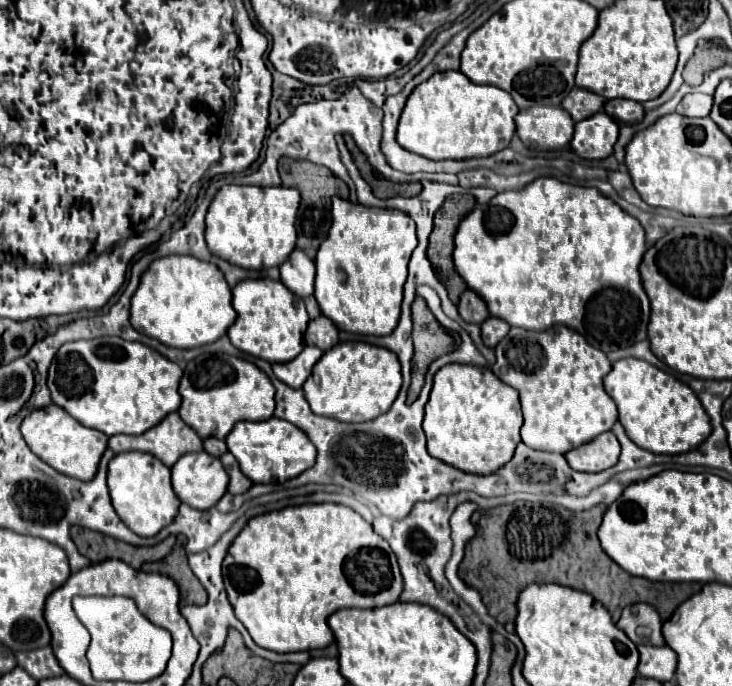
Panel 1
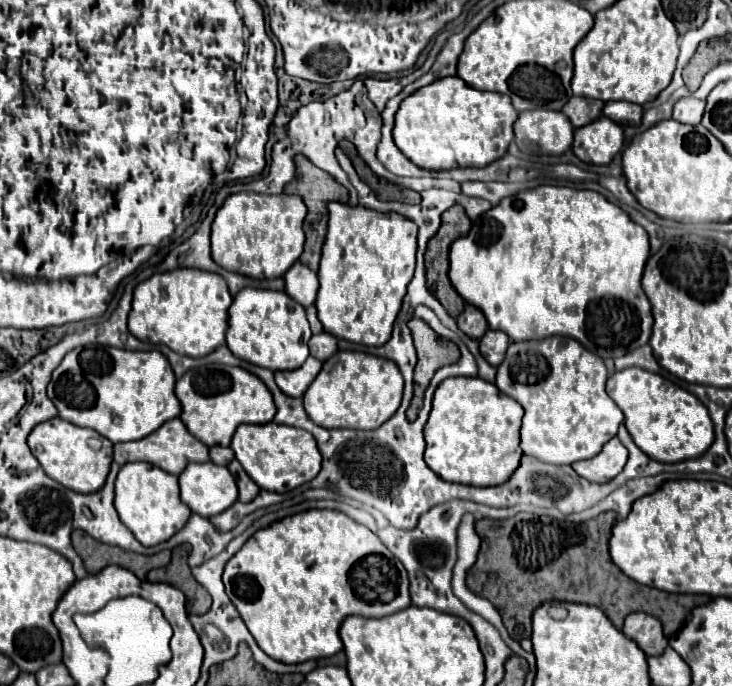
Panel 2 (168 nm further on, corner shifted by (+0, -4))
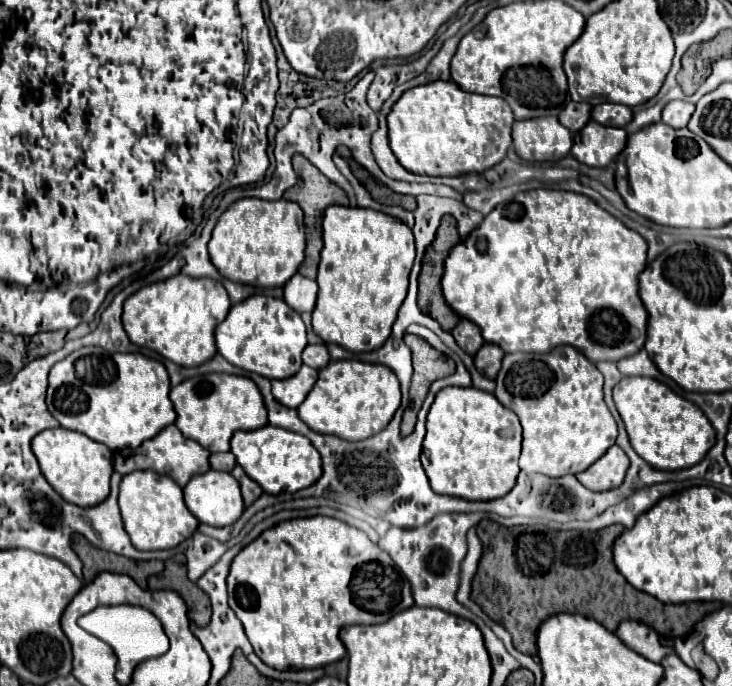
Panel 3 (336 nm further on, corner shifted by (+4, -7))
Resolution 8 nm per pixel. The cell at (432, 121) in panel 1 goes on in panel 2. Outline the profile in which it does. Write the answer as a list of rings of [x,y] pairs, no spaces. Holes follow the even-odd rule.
[[[458,76],[436,80],[414,94],[410,94],[396,112],[394,126],[394,142],[402,154],[406,154],[416,166],[428,170],[448,170],[448,168],[464,168],[464,166],[486,166],[498,158],[502,158],[508,150],[508,144],[514,138],[513,124],[518,112],[512,106],[512,100],[500,92],[480,92],[470,88]]]

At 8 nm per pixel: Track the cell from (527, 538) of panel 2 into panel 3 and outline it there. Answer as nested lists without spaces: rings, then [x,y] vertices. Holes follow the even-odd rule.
[[[488,525],[482,529],[482,541],[484,541],[484,555],[478,565],[478,573],[472,583],[472,597],[482,609],[488,613],[488,617],[500,625],[504,625],[514,639],[514,647],[522,653],[536,655],[536,631],[538,625],[542,625],[550,615],[554,613],[580,613],[588,619],[598,621],[608,631],[616,631],[616,625],[626,619],[636,619],[652,629],[656,629],[658,635],[664,635],[666,639],[676,639],[684,633],[688,633],[698,621],[702,621],[708,613],[716,611],[716,603],[682,603],[682,605],[670,605],[662,603],[656,597],[634,589],[622,573],[616,569],[612,559],[612,545],[614,541],[624,533],[622,525],[612,525],[608,529],[596,531],[594,535],[590,531],[570,531],[570,555],[568,555],[568,533],[564,531],[552,531],[546,529],[546,525],[520,525],[520,527],[500,527],[500,525]]]

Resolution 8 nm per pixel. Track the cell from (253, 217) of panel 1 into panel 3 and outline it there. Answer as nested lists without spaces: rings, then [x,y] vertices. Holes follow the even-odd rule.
[[[238,199],[218,219],[208,251],[222,277],[252,287],[284,287],[304,261],[306,233],[300,205],[286,199]]]

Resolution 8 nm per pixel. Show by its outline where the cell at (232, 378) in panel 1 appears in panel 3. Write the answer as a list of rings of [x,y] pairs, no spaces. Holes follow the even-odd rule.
[[[208,373],[192,377],[172,387],[170,401],[178,413],[176,427],[188,437],[198,441],[210,453],[228,451],[228,443],[234,431],[252,431],[268,425],[266,407],[256,383],[248,377],[228,375],[228,373]]]

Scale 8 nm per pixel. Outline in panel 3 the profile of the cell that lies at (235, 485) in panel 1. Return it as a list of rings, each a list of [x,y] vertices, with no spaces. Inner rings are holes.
[[[236,465],[236,467],[232,469],[232,475],[236,477],[236,481],[238,481],[238,483],[240,483],[240,487],[242,487],[242,497],[244,497],[246,507],[248,507],[248,505],[252,505],[252,503],[262,495],[260,485],[256,485],[256,481],[248,479],[248,477],[246,477],[246,473],[244,473],[244,469],[240,469],[240,465]]]

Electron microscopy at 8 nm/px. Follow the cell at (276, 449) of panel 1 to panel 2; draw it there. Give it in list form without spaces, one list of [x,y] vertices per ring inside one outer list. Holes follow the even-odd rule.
[[[276,422],[270,424],[242,424],[230,442],[230,448],[236,454],[236,460],[242,464],[246,474],[262,488],[270,492],[290,492],[304,482],[310,482],[320,472],[322,456],[318,452],[316,440],[312,434],[282,426]]]

